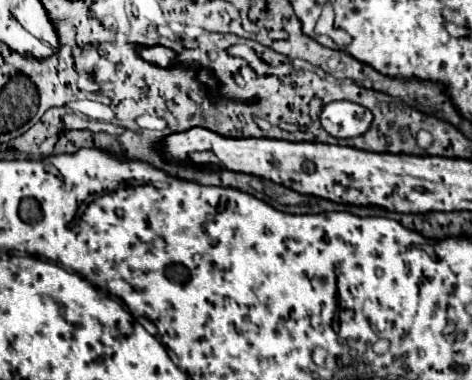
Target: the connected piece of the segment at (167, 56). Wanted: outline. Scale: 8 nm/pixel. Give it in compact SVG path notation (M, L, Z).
M141 47L141 49L137 49L139 51L139 55L145 59L145 61L149 61L149 63L155 63L155 65L159 65L159 67L169 67L169 65L173 65L173 51L169 51L169 49L165 49L165 47Z

